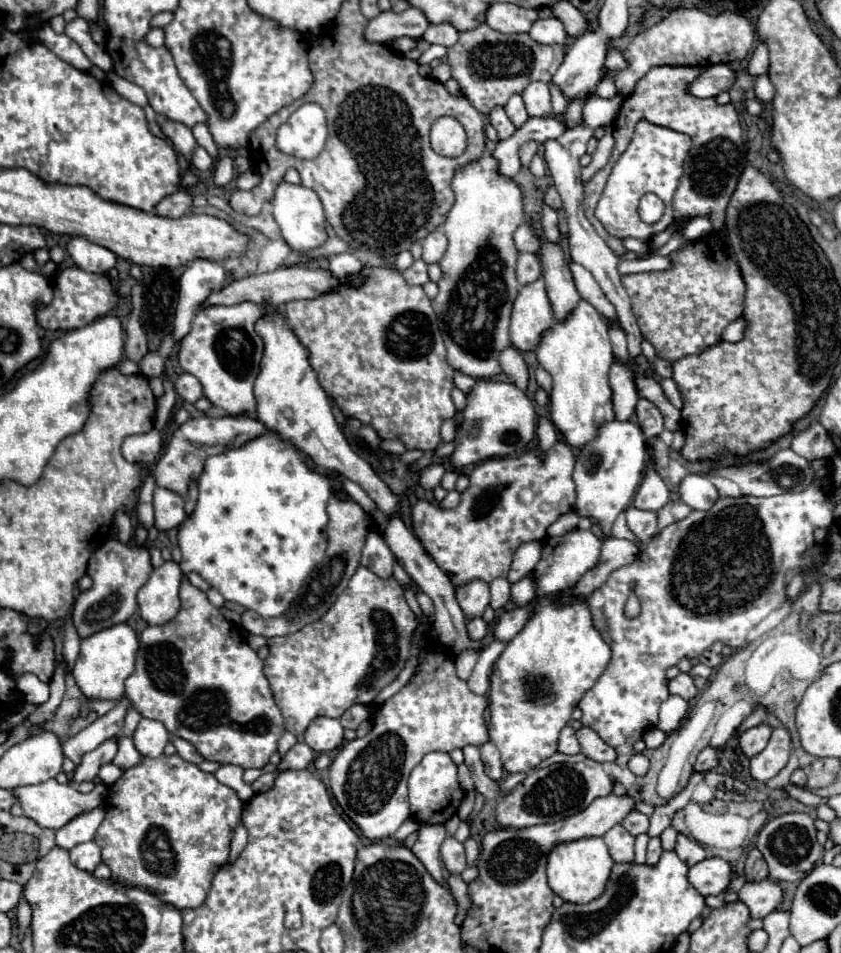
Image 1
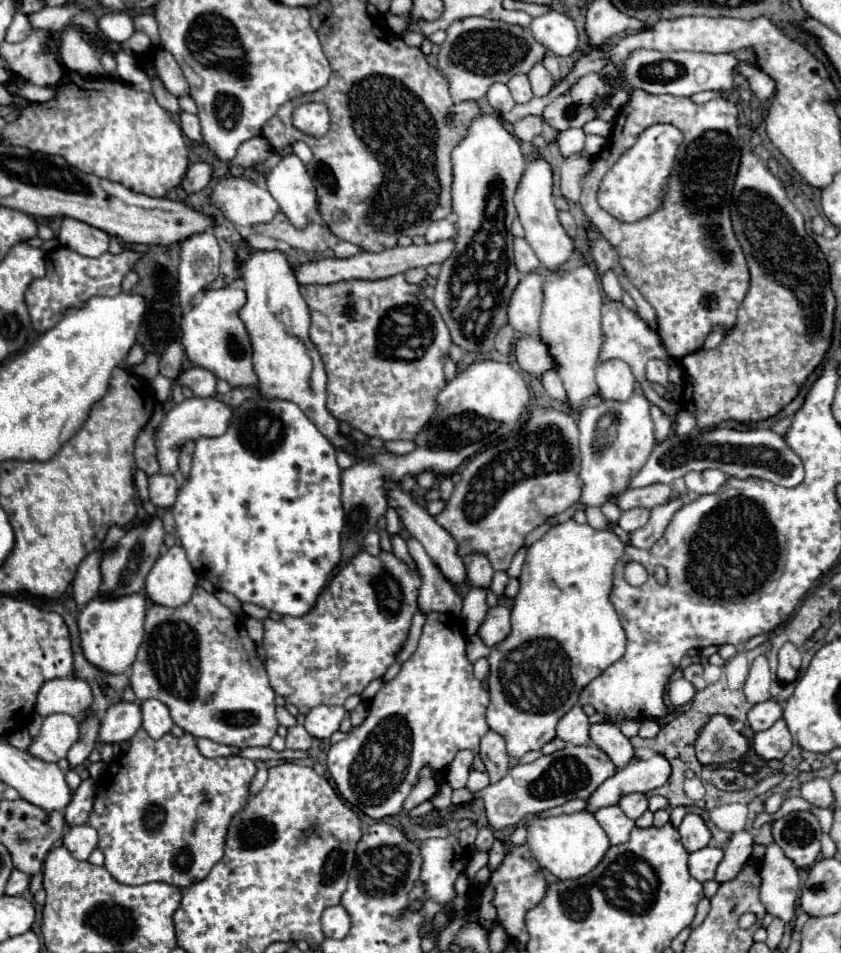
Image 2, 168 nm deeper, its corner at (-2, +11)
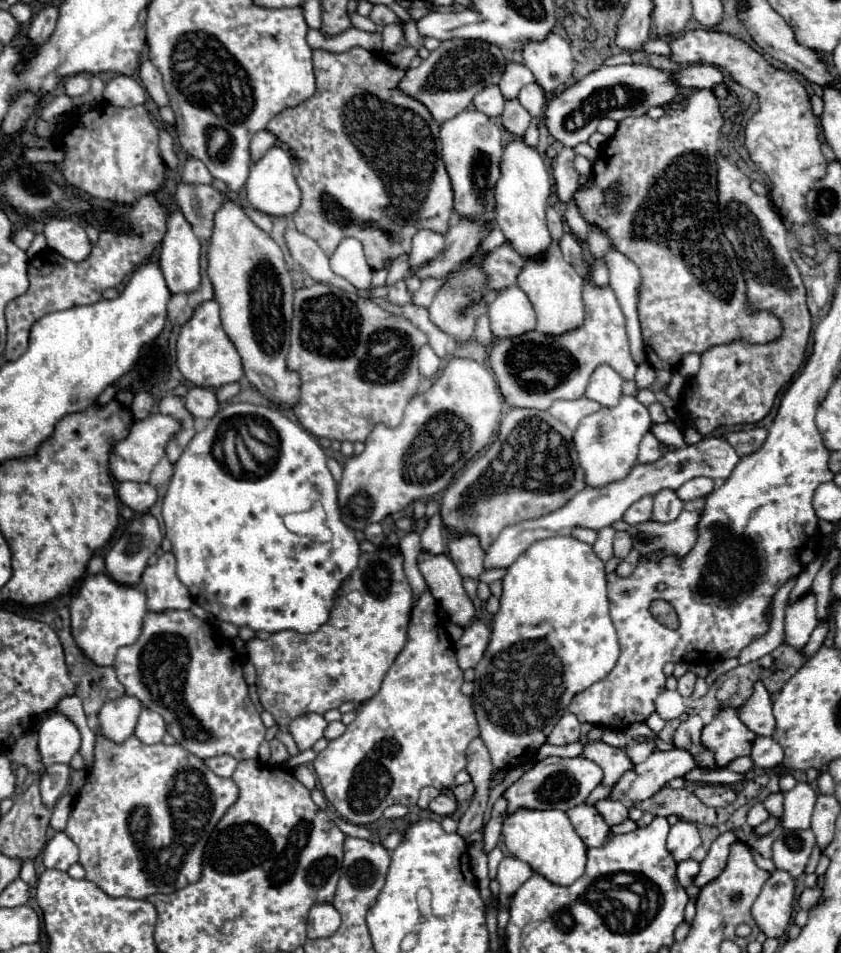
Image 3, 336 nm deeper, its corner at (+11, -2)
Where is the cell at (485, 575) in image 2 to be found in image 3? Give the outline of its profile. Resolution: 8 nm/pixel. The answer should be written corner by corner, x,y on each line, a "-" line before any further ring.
463,535
463,537
449,537
449,555
455,563
457,571
465,579
479,579
479,575
485,571
483,557
485,551
479,547
479,541
475,535

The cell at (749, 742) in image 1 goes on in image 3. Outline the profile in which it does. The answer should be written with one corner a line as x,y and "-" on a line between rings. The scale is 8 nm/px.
763,683
755,685
755,693
741,707
739,719
755,735
771,735
773,733
775,719
773,719
773,713
771,713
771,699
769,699
769,693
763,687

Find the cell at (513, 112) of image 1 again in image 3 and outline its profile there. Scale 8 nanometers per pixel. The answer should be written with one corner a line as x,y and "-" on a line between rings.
509,63
505,69
505,75
499,83
499,89
501,89
505,101
513,101
513,99
517,99
521,87
527,83
533,83
533,81
535,81
535,75
525,65

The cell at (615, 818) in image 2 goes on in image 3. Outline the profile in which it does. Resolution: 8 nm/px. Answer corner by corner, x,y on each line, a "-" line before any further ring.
577,805
567,811
577,835
583,839
587,847
601,847
609,841
611,827
605,823
605,819
599,815
595,807
589,805

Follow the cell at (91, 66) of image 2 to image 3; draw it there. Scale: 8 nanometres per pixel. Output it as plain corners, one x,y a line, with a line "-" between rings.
77,73
77,75
67,77
63,81
63,87
65,87
65,93
69,97
81,97
81,95
85,95
91,89
91,81
89,81
89,75

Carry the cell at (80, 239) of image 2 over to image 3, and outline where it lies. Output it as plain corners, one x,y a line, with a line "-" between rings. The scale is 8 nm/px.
53,217
45,225
45,237
47,237
47,245
69,261
75,263
85,261
91,253
91,243
87,239
87,233
83,225
75,219

